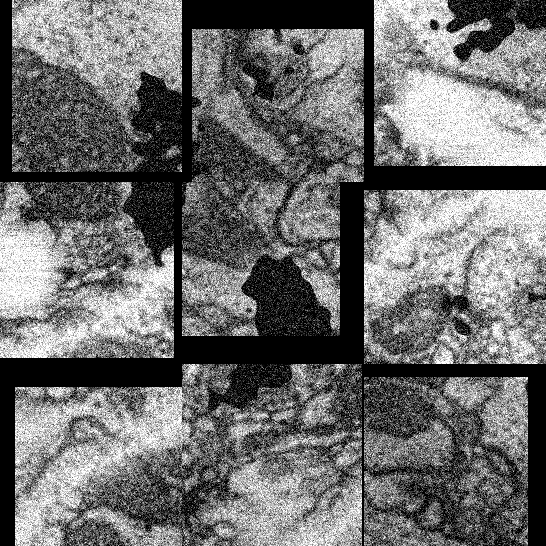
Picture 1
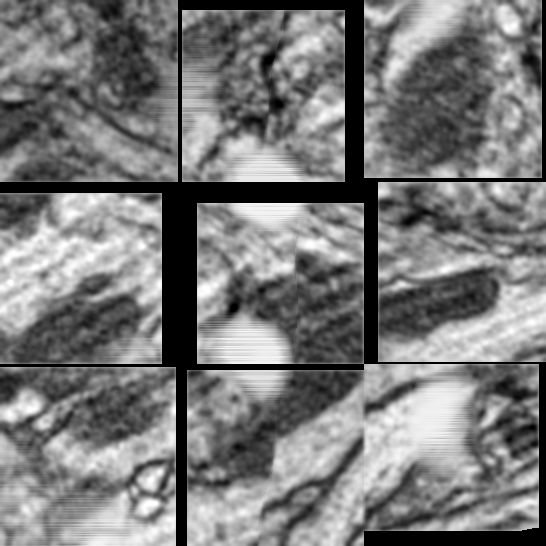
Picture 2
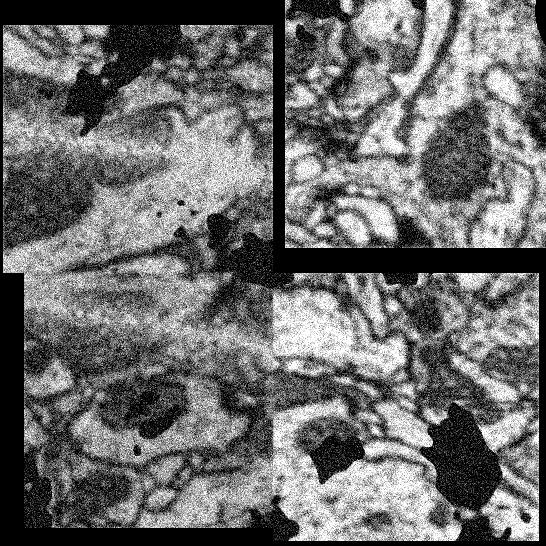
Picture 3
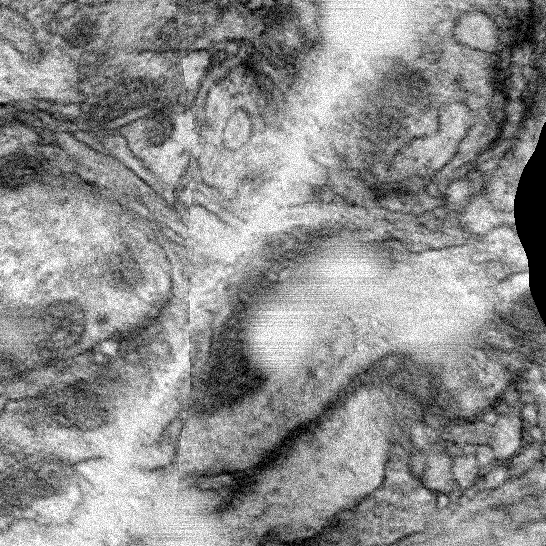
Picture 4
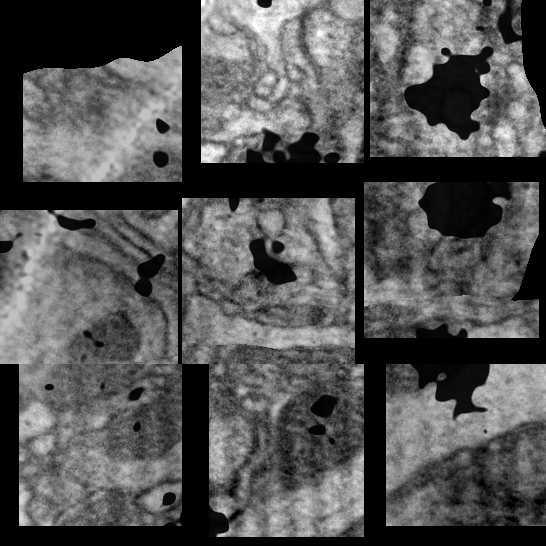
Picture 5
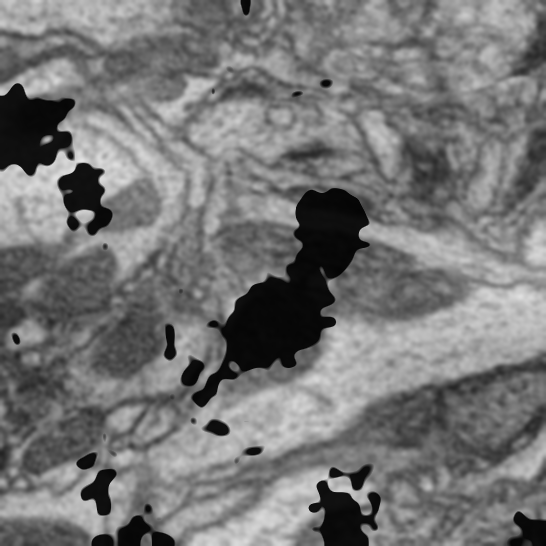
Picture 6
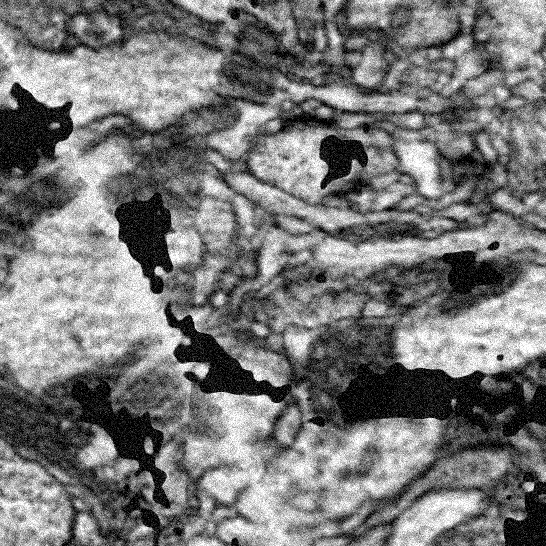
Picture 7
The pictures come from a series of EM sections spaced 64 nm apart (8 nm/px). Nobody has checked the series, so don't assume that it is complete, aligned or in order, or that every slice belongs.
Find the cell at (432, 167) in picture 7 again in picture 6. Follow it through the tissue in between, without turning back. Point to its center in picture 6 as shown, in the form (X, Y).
(387, 145)

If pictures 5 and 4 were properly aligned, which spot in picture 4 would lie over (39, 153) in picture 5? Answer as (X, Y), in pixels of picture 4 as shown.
(29, 80)

